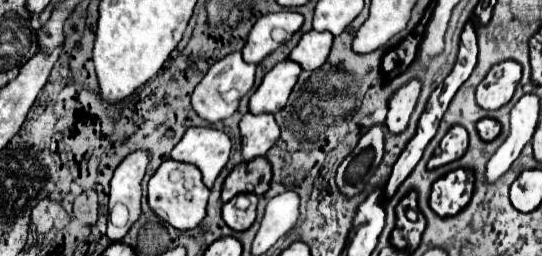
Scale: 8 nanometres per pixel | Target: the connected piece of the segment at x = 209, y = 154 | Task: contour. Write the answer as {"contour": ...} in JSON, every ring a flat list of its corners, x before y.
{"contour":[[188,128,184,138,172,150,174,160,194,164,202,172,208,188,212,188,218,174,226,166,228,156,230,138,222,130,214,128]]}

